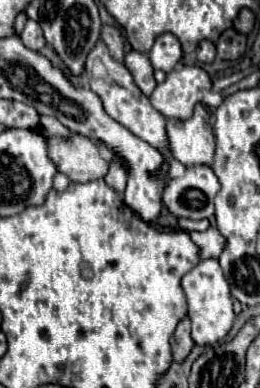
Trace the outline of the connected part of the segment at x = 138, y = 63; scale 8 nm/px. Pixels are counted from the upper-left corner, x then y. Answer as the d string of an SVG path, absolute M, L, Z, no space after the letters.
M129 51L125 55L125 67L131 71L133 79L135 79L135 85L145 93L145 95L151 95L151 91L155 89L155 79L153 79L153 67L151 67L151 61L145 53L139 53L139 51Z

